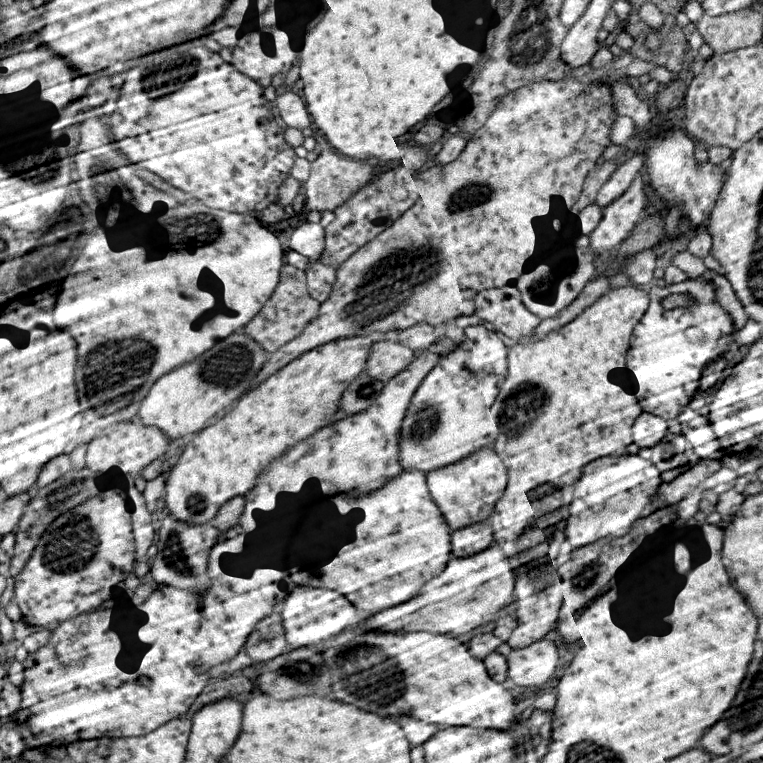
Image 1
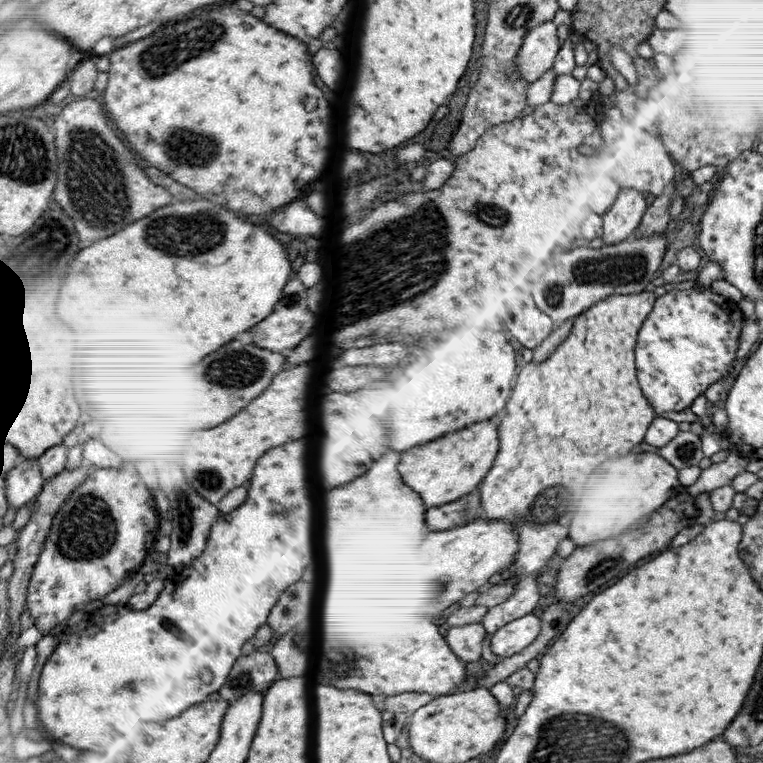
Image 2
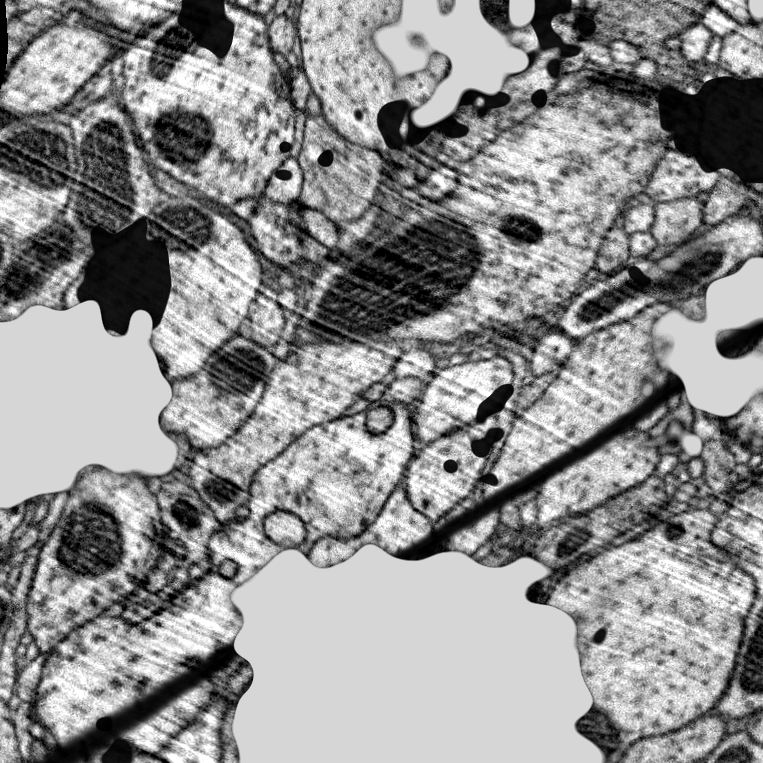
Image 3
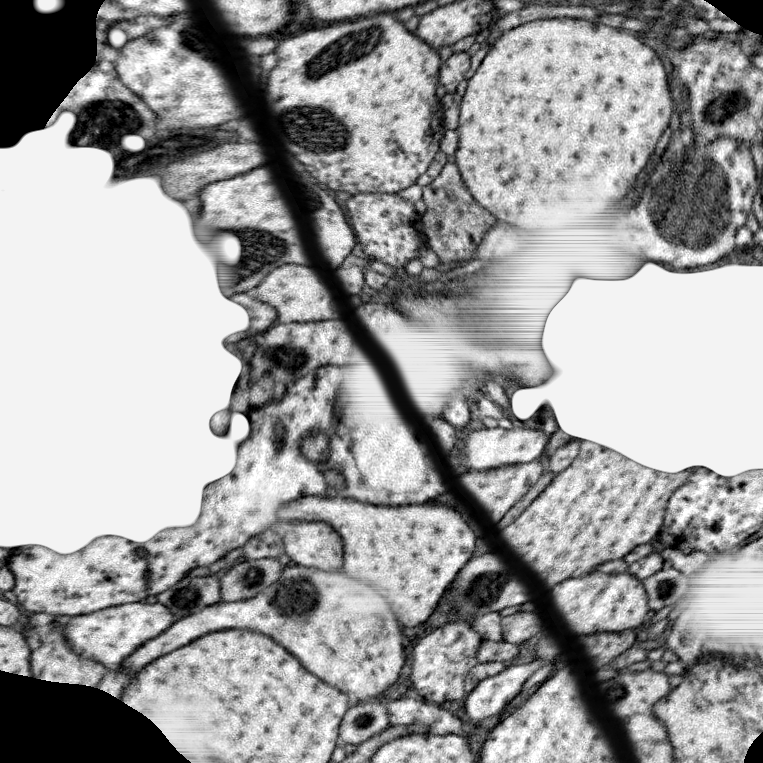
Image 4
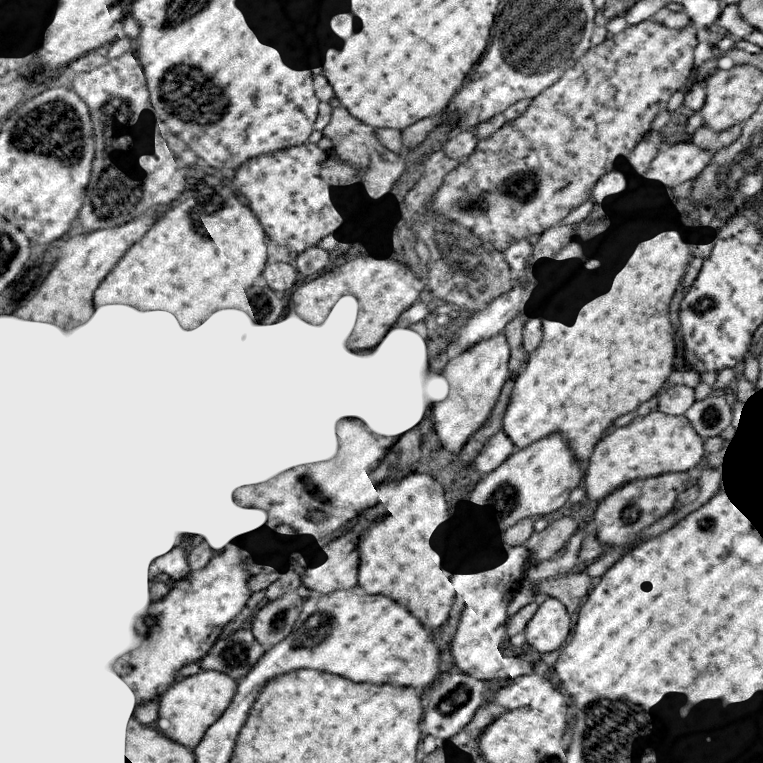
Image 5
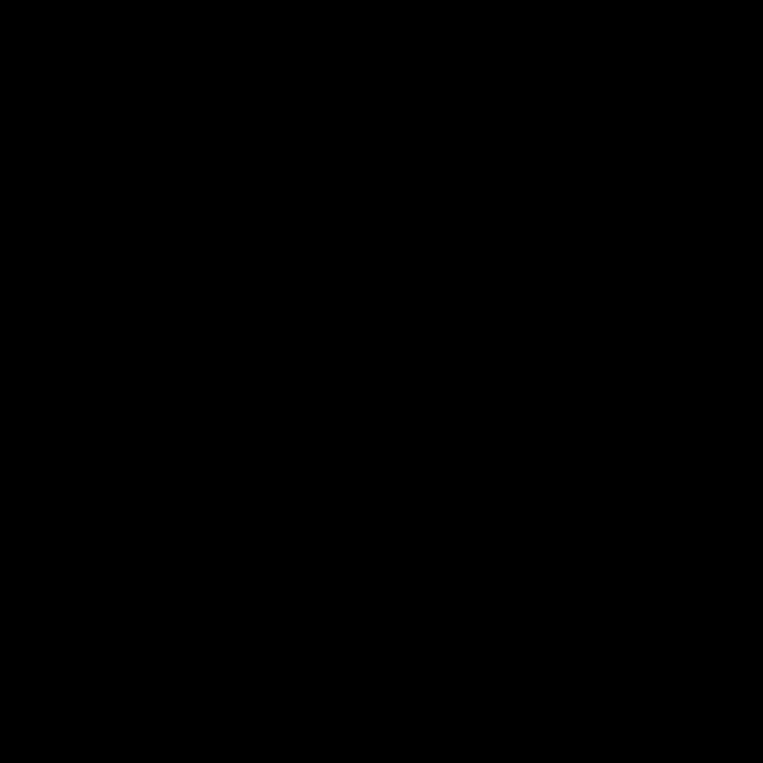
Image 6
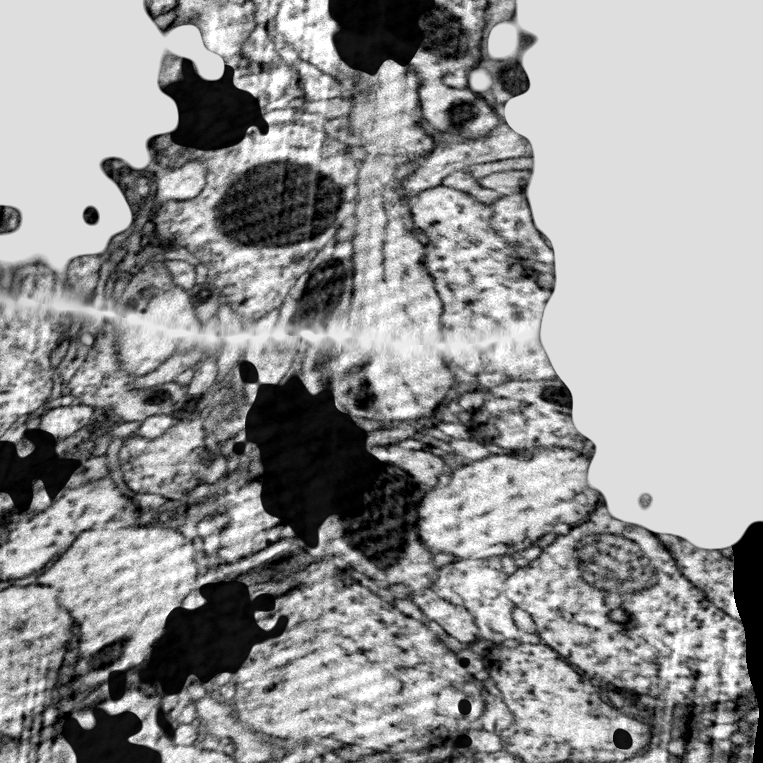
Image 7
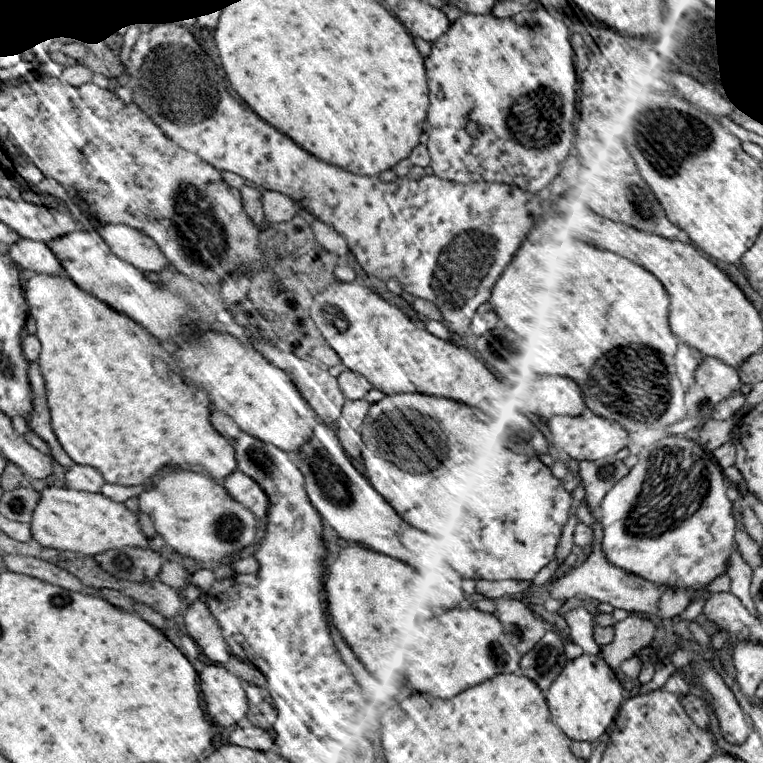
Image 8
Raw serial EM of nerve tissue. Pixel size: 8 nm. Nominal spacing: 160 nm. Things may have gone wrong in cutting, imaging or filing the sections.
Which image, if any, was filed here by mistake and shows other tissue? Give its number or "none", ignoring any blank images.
7

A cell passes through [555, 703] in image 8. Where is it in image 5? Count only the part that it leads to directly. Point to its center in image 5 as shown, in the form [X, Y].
[191, 705]

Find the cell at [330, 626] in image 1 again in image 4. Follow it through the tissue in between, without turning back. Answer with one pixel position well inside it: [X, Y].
[315, 545]

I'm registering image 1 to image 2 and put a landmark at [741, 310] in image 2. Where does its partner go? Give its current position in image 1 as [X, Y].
[741, 302]

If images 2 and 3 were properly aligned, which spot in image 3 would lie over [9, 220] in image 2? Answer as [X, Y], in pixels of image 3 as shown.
[21, 222]

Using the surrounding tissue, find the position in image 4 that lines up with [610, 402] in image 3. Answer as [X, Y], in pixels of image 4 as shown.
[610, 506]

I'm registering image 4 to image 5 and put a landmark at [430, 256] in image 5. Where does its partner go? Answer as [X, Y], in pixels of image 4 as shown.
[487, 357]

